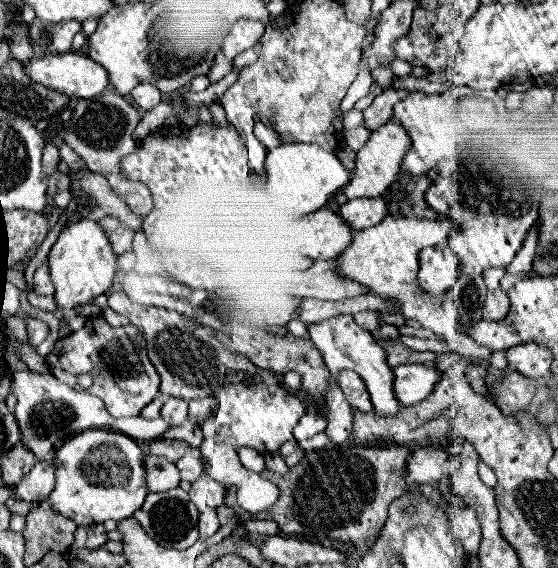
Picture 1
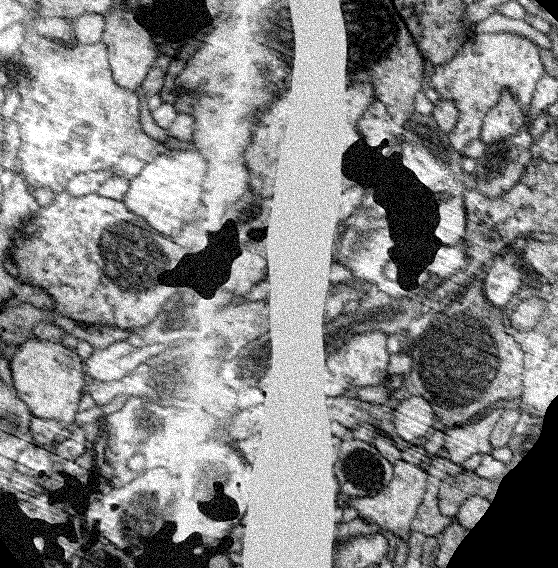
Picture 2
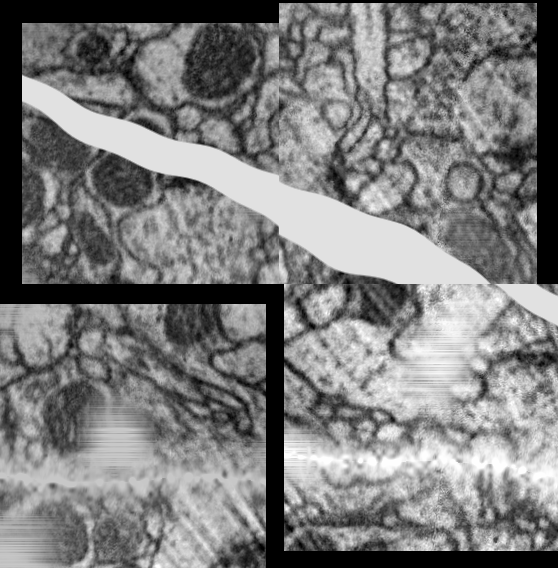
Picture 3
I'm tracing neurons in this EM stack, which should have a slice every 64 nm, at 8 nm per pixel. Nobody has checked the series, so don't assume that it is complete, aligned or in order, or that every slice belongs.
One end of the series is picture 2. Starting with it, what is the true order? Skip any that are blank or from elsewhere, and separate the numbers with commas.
2, 1, 3

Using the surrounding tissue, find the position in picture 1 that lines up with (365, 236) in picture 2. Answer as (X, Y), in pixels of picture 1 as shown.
(350, 331)

